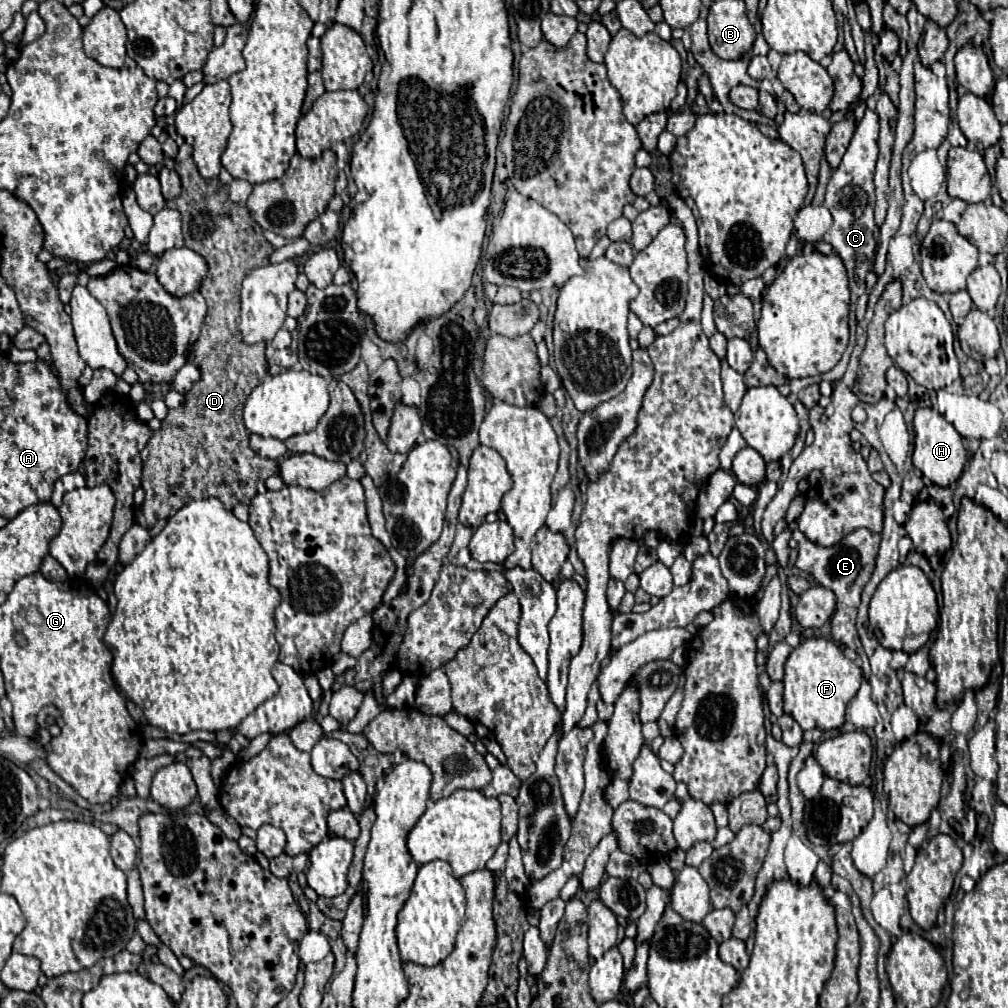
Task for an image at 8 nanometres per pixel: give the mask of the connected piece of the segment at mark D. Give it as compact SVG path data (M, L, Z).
M182 144L178 150L176 172L182 178L182 194L166 206L176 208L182 214L186 246L196 250L208 262L208 274L200 286L200 294L208 304L208 314L202 334L190 352L190 362L196 362L202 378L186 394L186 404L168 412L162 428L152 434L148 446L142 450L142 488L146 500L136 514L136 522L146 528L154 526L158 514L170 518L188 504L188 498L198 500L204 498L204 494L206 498L218 498L228 510L236 506L236 496L238 502L248 504L252 496L258 494L258 486L264 484L262 478L266 480L280 474L274 460L260 458L248 446L250 434L242 420L242 408L252 388L256 388L268 374L268 364L264 358L264 344L244 346L238 330L240 282L250 270L266 266L274 248L266 242L262 228L256 226L248 210L228 198L228 186L218 178L200 178L188 144Z

